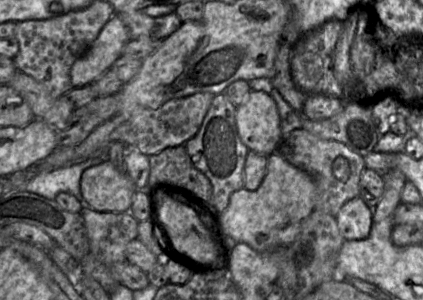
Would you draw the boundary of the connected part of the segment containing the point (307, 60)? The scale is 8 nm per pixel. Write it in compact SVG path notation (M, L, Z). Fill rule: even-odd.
M329 20L305 34L292 47L289 63L293 83L307 96L322 94L325 97L335 97L340 95L340 84L333 71L333 55L338 39L344 30L344 24L345 20Z

